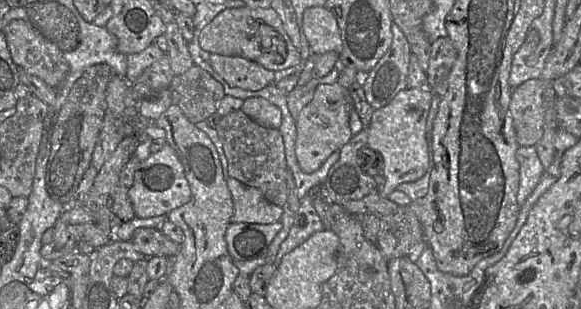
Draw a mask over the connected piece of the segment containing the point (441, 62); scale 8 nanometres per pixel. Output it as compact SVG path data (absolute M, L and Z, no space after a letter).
M440 37L431 43L427 75L427 88L443 96L448 87L448 76L457 58L457 52L450 38Z

